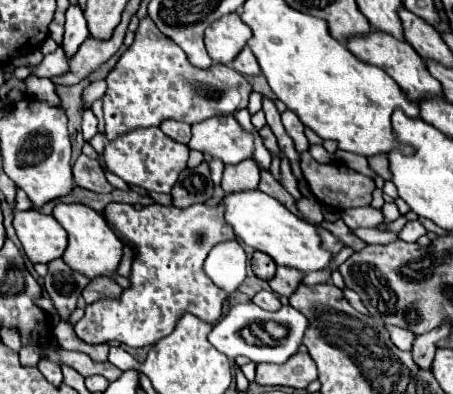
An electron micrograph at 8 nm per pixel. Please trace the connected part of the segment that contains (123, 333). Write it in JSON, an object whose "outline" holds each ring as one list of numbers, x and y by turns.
{"outline":[[109,203,105,207,107,221,137,245,129,277,131,287,123,291,119,301,97,301,87,305,83,319,75,323,77,337,89,345,119,341,129,347,145,347,167,337,185,313,205,323,219,321,229,293,219,289,205,275,203,261,217,243,237,239,223,213,225,209,221,203,217,207,197,203,187,209,163,207,157,203,135,209,125,203]]}

